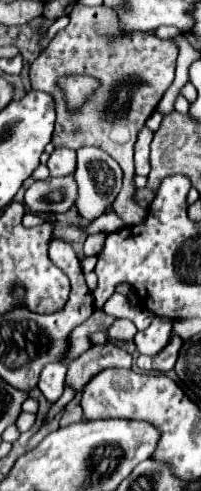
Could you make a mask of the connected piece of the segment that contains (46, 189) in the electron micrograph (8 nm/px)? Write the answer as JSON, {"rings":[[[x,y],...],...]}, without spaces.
{"rings":[[[49,177],[45,181],[35,181],[25,191],[25,207],[31,213],[65,213],[71,205],[75,205],[77,185],[75,179],[69,177]]]}

